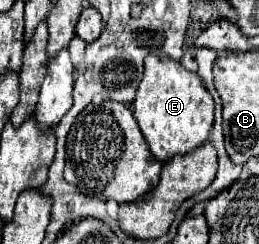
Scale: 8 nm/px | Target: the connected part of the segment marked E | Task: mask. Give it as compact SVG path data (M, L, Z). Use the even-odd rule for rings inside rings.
M145 57L145 75L137 87L133 115L141 127L153 157L161 163L183 155L207 141L213 125L213 97L197 73L187 71L171 57Z

